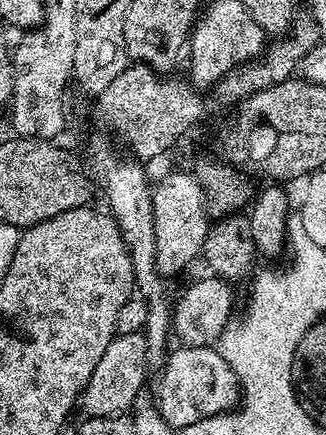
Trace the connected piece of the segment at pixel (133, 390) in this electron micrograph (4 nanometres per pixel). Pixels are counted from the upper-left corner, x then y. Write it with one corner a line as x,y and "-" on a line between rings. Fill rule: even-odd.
143,331
113,336
110,346
106,346
106,354
98,358
98,366
94,366
94,374
90,374
90,382
86,382
78,401
79,407
84,407
83,415
118,416
127,413
136,399
141,397
144,375
147,372
150,372
150,367
146,358
146,338

